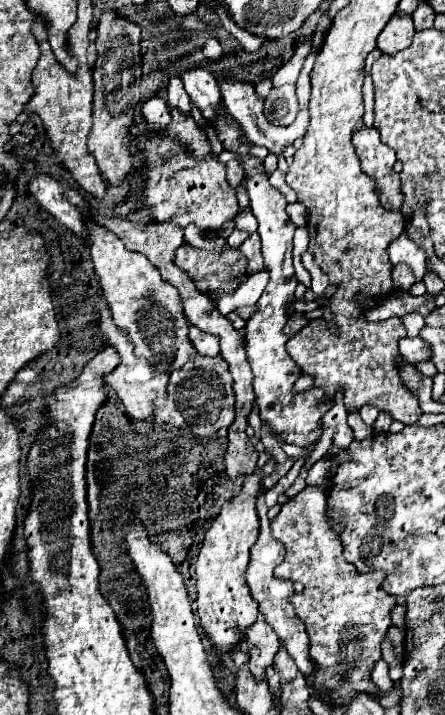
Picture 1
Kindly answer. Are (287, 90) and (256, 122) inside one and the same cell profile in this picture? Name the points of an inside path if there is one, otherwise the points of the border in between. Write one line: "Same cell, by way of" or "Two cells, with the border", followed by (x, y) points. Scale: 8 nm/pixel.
Two cells, with the border (263, 100), (264, 115), (272, 125), (291, 125), (296, 120), (299, 111)

